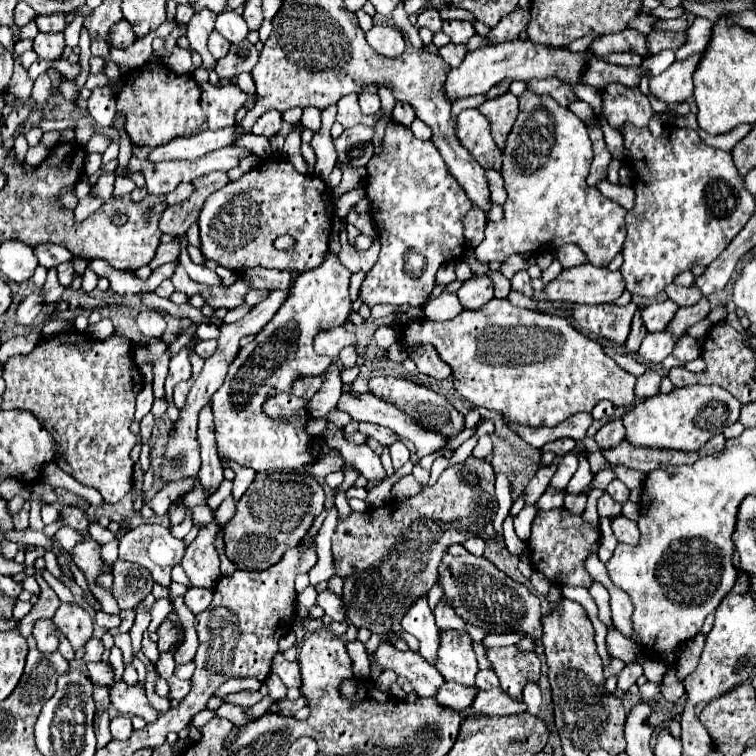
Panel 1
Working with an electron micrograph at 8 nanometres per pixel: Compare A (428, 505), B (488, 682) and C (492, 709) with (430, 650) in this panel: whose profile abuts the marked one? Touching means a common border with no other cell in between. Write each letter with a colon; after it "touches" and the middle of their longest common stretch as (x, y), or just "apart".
A: touches (411, 607)
B: apart
C: apart

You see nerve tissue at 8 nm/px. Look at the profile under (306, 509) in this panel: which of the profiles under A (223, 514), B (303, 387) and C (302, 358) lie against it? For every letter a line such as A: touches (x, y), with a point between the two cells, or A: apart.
A: touches (231, 517)
B: apart
C: touches (279, 471)

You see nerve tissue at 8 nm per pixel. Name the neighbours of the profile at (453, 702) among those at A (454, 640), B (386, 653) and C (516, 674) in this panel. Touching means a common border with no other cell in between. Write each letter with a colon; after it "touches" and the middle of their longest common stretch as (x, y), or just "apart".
A: touches (459, 683)
B: touches (437, 689)
C: apart

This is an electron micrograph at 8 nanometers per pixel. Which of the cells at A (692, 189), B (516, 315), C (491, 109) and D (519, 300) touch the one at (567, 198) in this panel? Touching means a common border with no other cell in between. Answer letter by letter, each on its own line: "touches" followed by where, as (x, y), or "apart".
A: touches (625, 231)
B: apart
C: touches (513, 123)
D: apart

